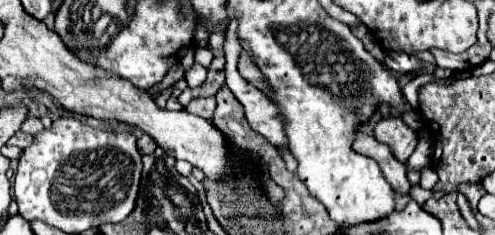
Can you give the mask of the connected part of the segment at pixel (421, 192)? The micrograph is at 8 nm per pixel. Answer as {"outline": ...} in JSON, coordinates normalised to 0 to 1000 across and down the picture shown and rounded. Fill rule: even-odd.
{"outline":[[[846,783],[832,787],[826,826],[846,872],[857,868],[867,843],[889,847],[899,830],[895,817],[855,804]]]}

